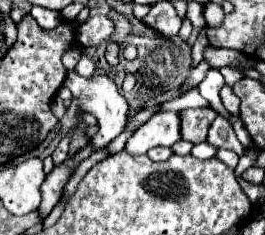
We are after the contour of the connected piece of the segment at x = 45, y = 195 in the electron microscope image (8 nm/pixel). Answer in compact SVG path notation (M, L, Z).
M90 145L86 149L82 149L78 155L74 155L72 159L64 161L60 167L54 167L54 171L44 179L42 183L42 205L40 209L44 209L44 213L40 215L42 219L46 219L50 215L50 211L54 209L54 205L60 201L60 195L62 195L62 187L64 183L70 179L70 173L78 167L78 163L82 159L86 159L90 155Z

